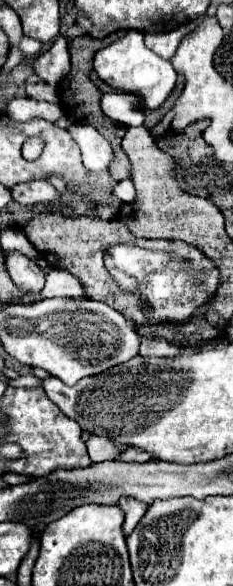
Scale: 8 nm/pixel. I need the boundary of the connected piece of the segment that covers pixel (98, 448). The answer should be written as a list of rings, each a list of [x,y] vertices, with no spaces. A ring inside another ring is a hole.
[[[89,435],[87,451],[89,451],[91,461],[95,461],[95,463],[107,461],[107,459],[115,459],[119,455],[119,449],[115,447],[115,443],[111,439],[99,437],[99,435]]]

